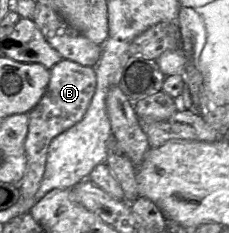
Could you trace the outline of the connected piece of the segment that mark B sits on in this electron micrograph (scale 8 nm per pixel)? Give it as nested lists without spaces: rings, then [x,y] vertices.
[[[63,59],[49,71],[50,79],[46,91],[28,113],[28,130],[24,140],[26,166],[18,186],[20,197],[25,199],[33,199],[39,188],[45,171],[50,142],[83,119],[96,89],[96,75],[93,67]]]

